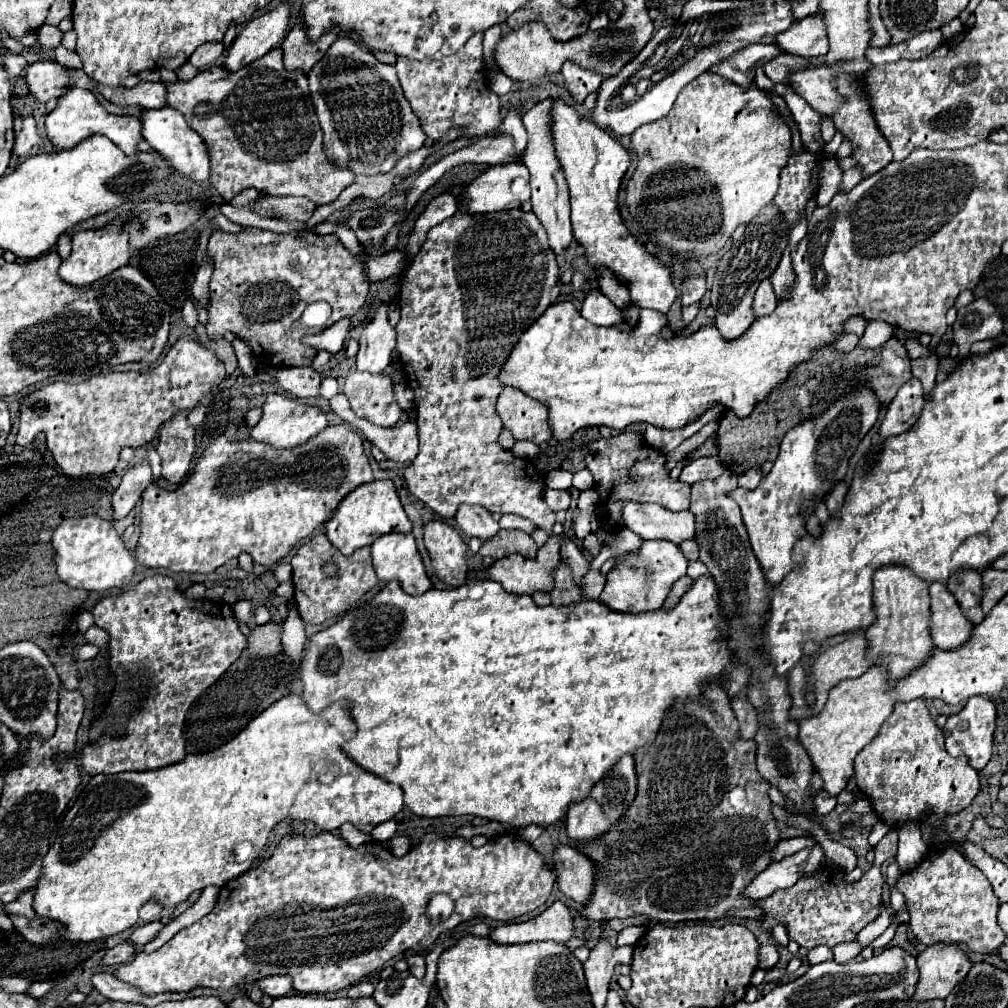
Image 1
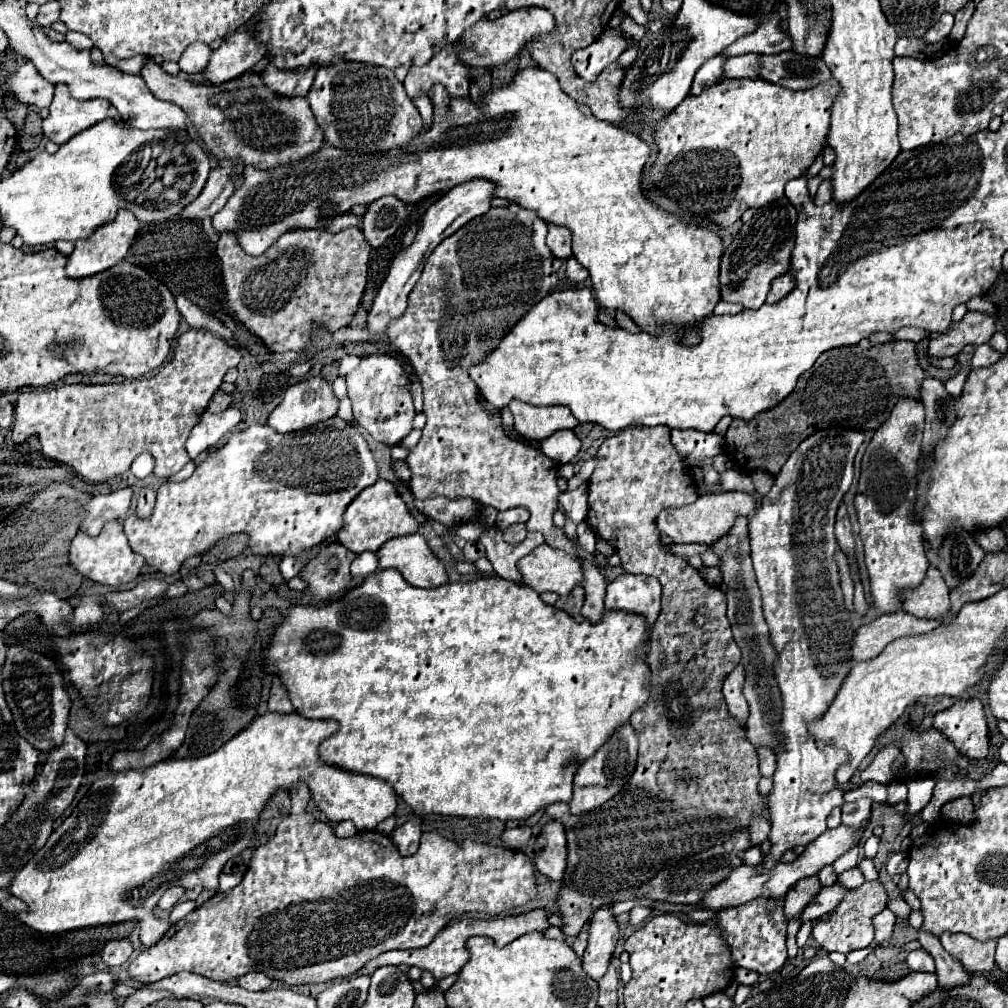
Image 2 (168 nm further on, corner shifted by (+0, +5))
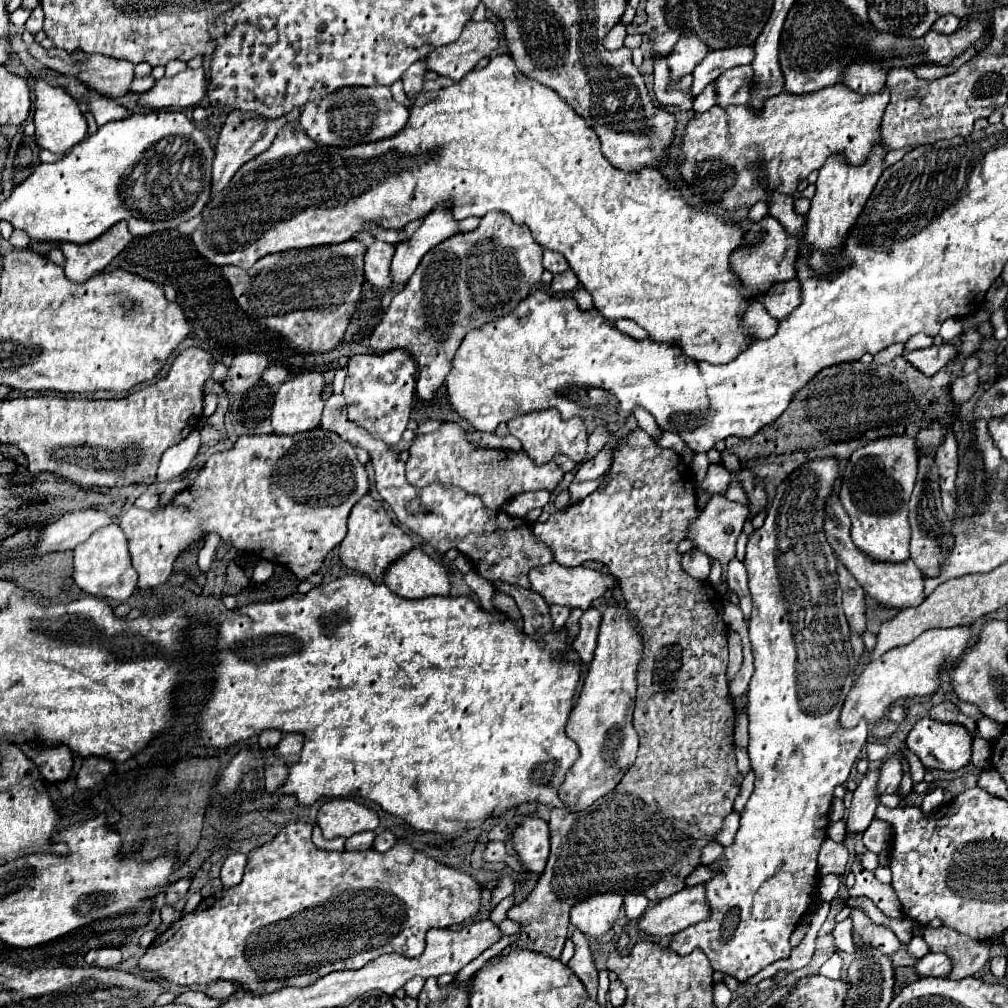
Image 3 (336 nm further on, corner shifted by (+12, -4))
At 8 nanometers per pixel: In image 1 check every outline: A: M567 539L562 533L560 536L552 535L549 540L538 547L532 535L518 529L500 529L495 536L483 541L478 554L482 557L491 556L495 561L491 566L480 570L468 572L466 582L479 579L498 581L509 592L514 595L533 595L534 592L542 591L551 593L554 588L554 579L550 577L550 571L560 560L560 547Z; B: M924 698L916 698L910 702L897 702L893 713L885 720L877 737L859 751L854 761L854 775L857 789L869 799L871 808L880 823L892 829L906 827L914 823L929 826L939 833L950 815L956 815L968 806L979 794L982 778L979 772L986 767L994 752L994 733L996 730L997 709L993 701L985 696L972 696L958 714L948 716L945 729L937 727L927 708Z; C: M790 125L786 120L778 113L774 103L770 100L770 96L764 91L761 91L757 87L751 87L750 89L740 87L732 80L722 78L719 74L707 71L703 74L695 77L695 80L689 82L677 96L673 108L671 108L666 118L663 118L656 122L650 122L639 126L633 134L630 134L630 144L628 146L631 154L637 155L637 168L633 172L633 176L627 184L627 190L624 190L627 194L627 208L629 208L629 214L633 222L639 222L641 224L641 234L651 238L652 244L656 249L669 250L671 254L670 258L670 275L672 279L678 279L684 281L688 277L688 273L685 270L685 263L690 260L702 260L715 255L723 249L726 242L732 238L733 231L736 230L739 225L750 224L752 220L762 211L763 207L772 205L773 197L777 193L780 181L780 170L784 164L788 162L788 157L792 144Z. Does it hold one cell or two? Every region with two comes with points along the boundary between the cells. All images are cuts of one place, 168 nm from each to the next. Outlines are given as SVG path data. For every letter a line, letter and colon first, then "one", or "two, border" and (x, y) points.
A: two, border (538, 547), (534, 558), (525, 557), (516, 552), (509, 552), (495, 560)
B: two, border (942, 729), (946, 751), (954, 757), (962, 756), (973, 768), (979, 771)
C: one

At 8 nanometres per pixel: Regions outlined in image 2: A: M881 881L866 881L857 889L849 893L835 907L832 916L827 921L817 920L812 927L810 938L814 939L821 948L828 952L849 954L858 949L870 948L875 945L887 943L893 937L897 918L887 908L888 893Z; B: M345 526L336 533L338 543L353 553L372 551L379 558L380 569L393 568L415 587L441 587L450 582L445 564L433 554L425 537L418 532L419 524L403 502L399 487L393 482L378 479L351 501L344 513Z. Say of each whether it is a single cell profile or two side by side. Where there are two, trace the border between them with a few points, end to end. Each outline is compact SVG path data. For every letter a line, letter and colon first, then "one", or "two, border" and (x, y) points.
A: two, border (886, 908), (883, 908), (871, 918), (874, 942)
B: two, border (417, 532), (394, 536), (387, 540), (376, 551), (376, 554)

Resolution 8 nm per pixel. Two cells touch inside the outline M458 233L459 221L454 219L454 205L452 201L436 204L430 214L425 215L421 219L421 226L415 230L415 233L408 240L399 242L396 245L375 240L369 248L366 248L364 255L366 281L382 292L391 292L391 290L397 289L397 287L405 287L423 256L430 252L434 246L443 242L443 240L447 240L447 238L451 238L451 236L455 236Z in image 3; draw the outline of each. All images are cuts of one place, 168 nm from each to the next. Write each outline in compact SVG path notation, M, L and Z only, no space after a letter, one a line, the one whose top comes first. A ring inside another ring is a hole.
M452 201L436 204L430 214L421 219L421 226L415 233L408 240L396 244L389 268L391 282L386 292L405 287L423 256L443 240L458 233L459 221L454 219Z
M375 240L364 255L364 275L368 283L373 284L380 291L385 292L391 279L389 268L396 245Z

